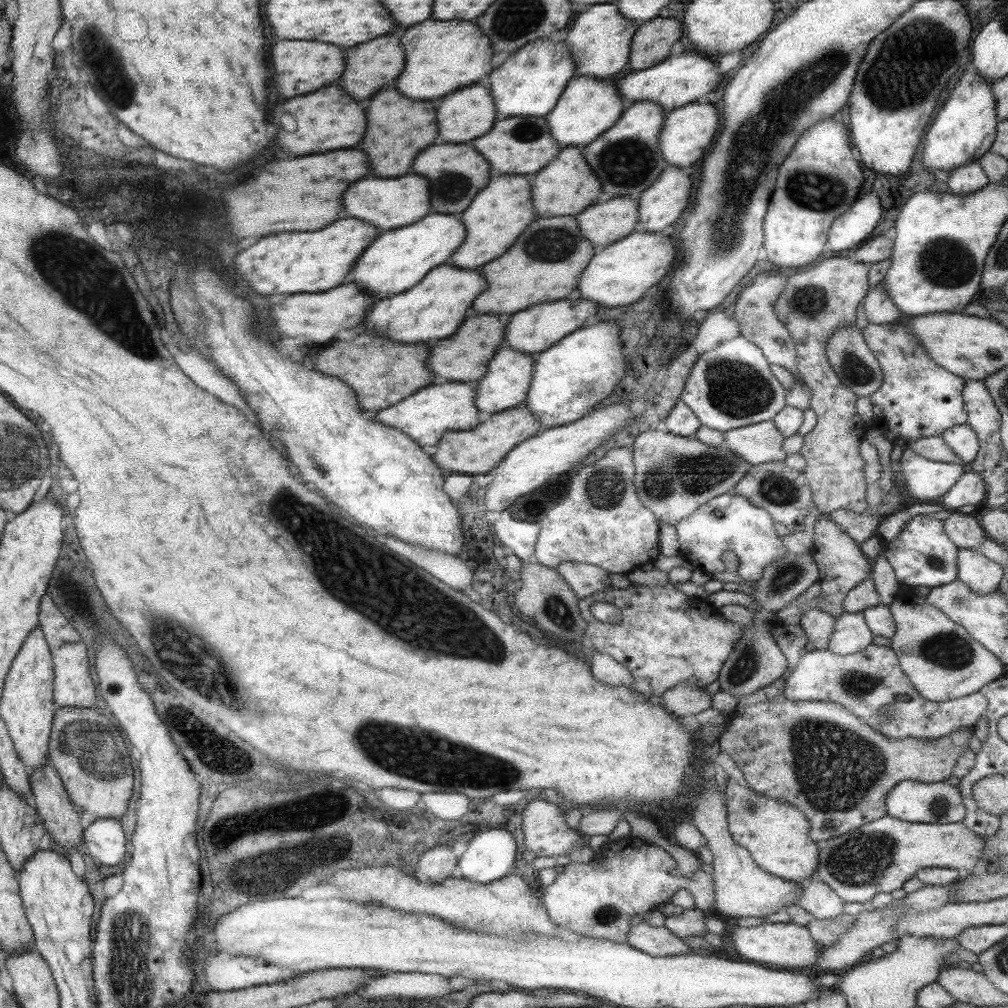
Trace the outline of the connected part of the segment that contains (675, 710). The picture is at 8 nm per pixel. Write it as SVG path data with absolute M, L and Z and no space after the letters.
M681 682L674 688L661 694L661 704L670 713L676 716L698 714L711 707L712 697L705 691L705 687L690 682Z

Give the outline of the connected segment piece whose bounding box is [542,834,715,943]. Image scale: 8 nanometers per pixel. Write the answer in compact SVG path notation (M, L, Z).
M630 835L627 839L608 841L596 852L590 862L572 863L564 867L564 871L557 874L551 885L542 888L542 898L549 917L569 935L584 935L597 939L604 939L615 943L627 940L631 929L630 920L636 914L644 914L648 910L656 909L659 904L669 902L670 898L684 888L691 892L695 899L695 908L709 912L715 901L715 884L711 874L698 868L691 878L684 878L676 873L677 861L660 846L646 842Z

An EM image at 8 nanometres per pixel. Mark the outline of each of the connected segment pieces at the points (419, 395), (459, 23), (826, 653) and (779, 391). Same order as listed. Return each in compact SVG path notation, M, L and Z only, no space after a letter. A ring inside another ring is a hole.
M437 381L434 386L426 386L420 392L414 392L404 400L384 410L370 415L375 421L400 429L413 438L421 447L438 445L441 436L448 431L462 431L476 428L484 419L481 410L476 406L478 392L477 381Z
M434 16L420 24L408 27L400 42L406 50L406 68L398 77L398 88L402 94L414 100L442 98L464 86L477 83L492 72L492 50L490 38L482 32L475 21L454 19L438 20Z
M873 643L854 654L834 654L828 649L808 651L800 659L796 671L786 679L784 692L788 698L794 700L817 700L841 704L852 714L862 719L868 726L871 726L880 734L893 739L905 739L908 737L939 739L959 728L974 727L979 718L985 714L989 705L987 698L980 691L944 702L925 699L900 668L894 649L885 645L874 645ZM881 706L889 706L893 709L889 710L888 714L881 714L879 711Z
M739 334L711 351L699 353L681 399L704 426L720 432L773 420L786 405L786 389L774 376L771 367L762 349Z

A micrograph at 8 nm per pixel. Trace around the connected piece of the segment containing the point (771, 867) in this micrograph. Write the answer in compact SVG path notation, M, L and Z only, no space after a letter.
M734 778L726 779L726 792L724 801L727 806L729 831L732 838L740 845L749 850L751 857L758 863L760 868L779 876L784 880L799 882L805 878L816 875L819 865L819 846L810 838L810 822L804 816L800 808L788 801L776 800L764 796L750 787L742 786Z

